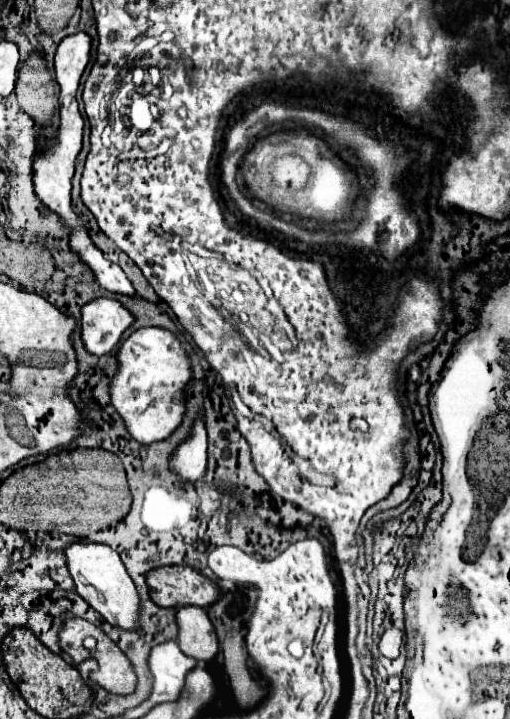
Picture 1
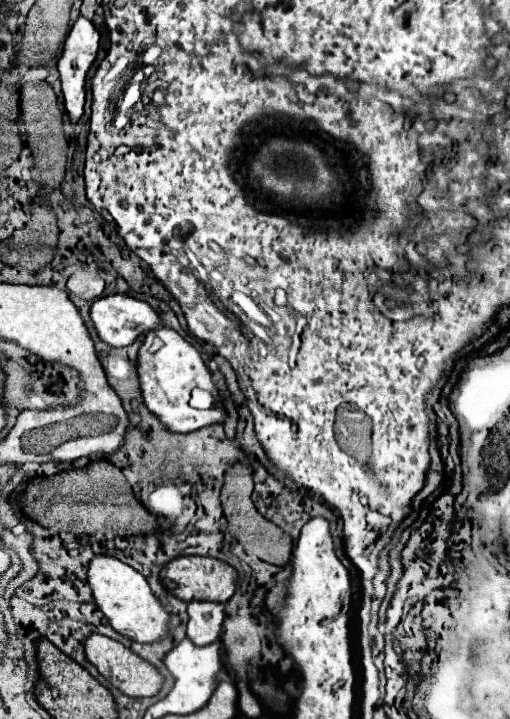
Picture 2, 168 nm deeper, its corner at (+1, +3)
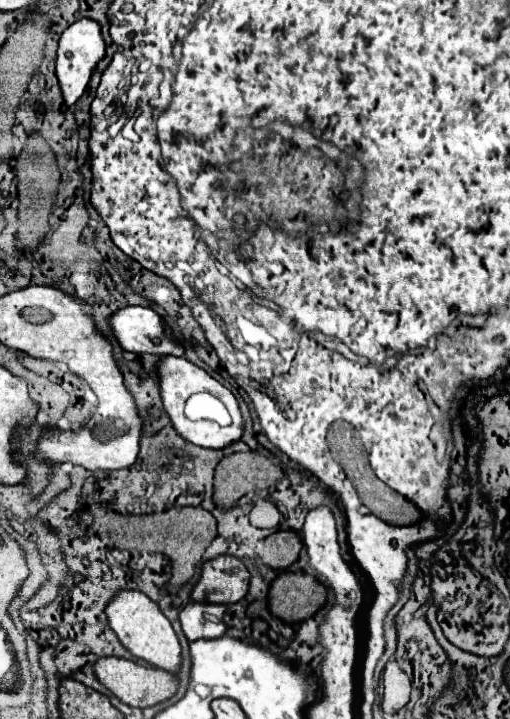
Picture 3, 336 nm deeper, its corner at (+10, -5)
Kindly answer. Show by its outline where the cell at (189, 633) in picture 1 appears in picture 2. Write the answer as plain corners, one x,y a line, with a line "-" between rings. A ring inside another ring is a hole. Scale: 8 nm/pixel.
189,602
189,622
187,622
187,638
193,640
193,644
203,646
211,644
219,638
225,618
225,606
221,602

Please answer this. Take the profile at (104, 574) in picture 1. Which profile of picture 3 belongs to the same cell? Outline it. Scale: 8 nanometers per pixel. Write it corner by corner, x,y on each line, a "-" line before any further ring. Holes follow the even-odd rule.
118,590
108,606
104,608
104,614
108,618
110,628
118,636
124,648
128,648
136,658
146,660
148,664
176,672
180,666
180,644
172,630
170,620
160,612
158,604
154,604
144,592
138,590

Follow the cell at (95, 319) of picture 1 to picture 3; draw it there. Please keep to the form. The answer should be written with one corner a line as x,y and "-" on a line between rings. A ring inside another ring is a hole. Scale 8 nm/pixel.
126,306
110,314
108,324
122,350
136,354
182,356
184,348
174,340
162,318
144,306

